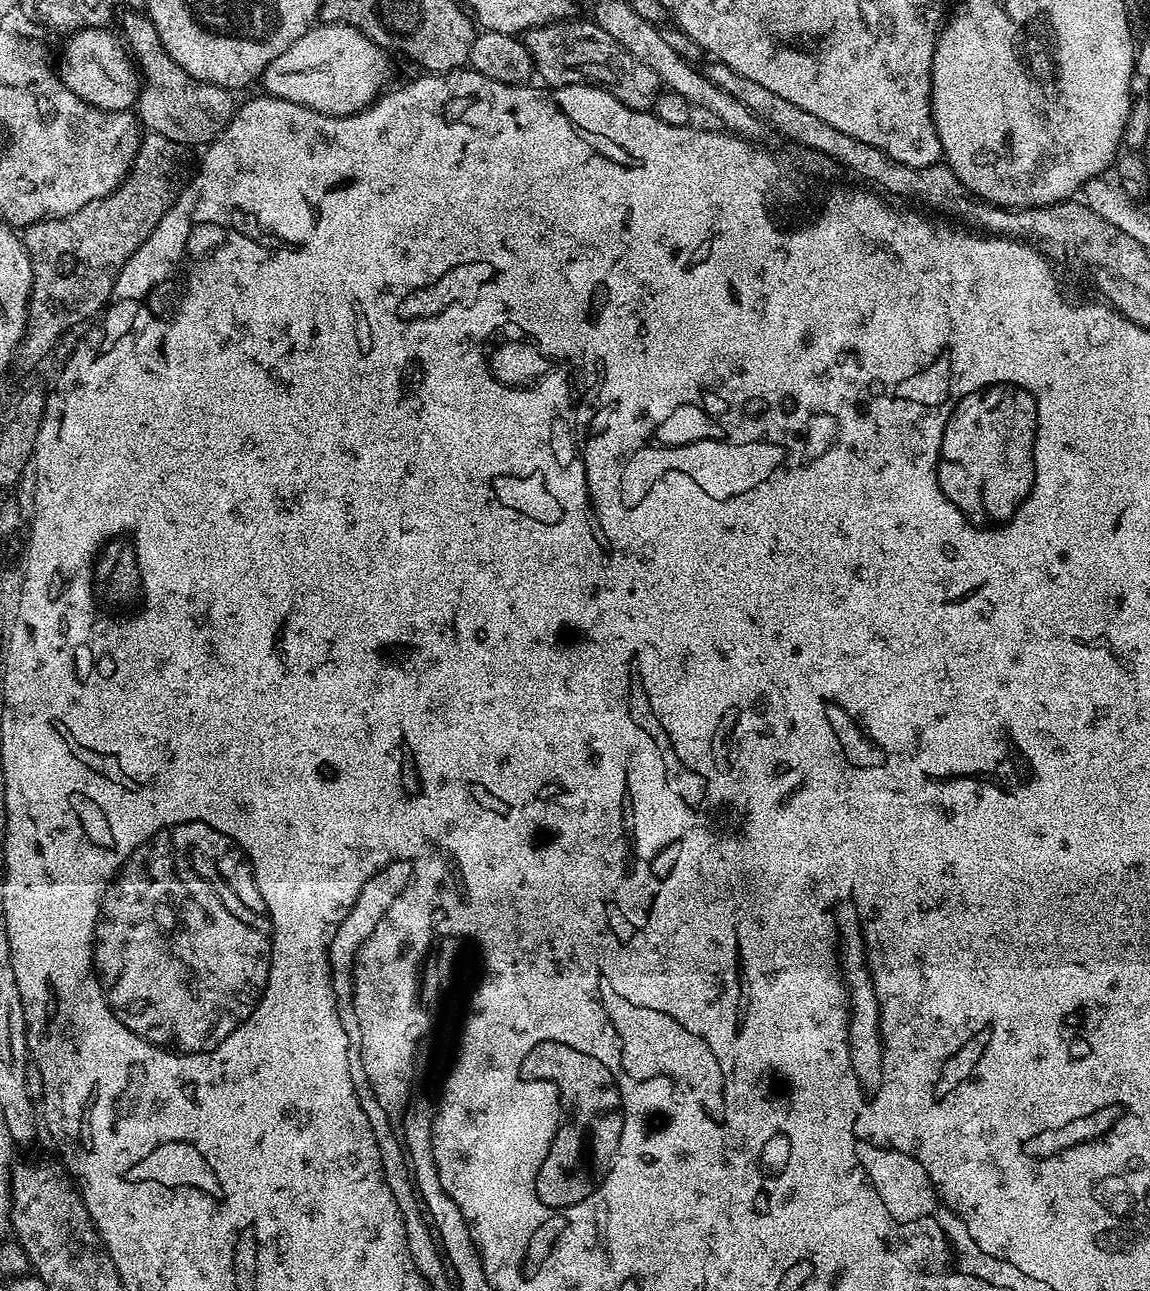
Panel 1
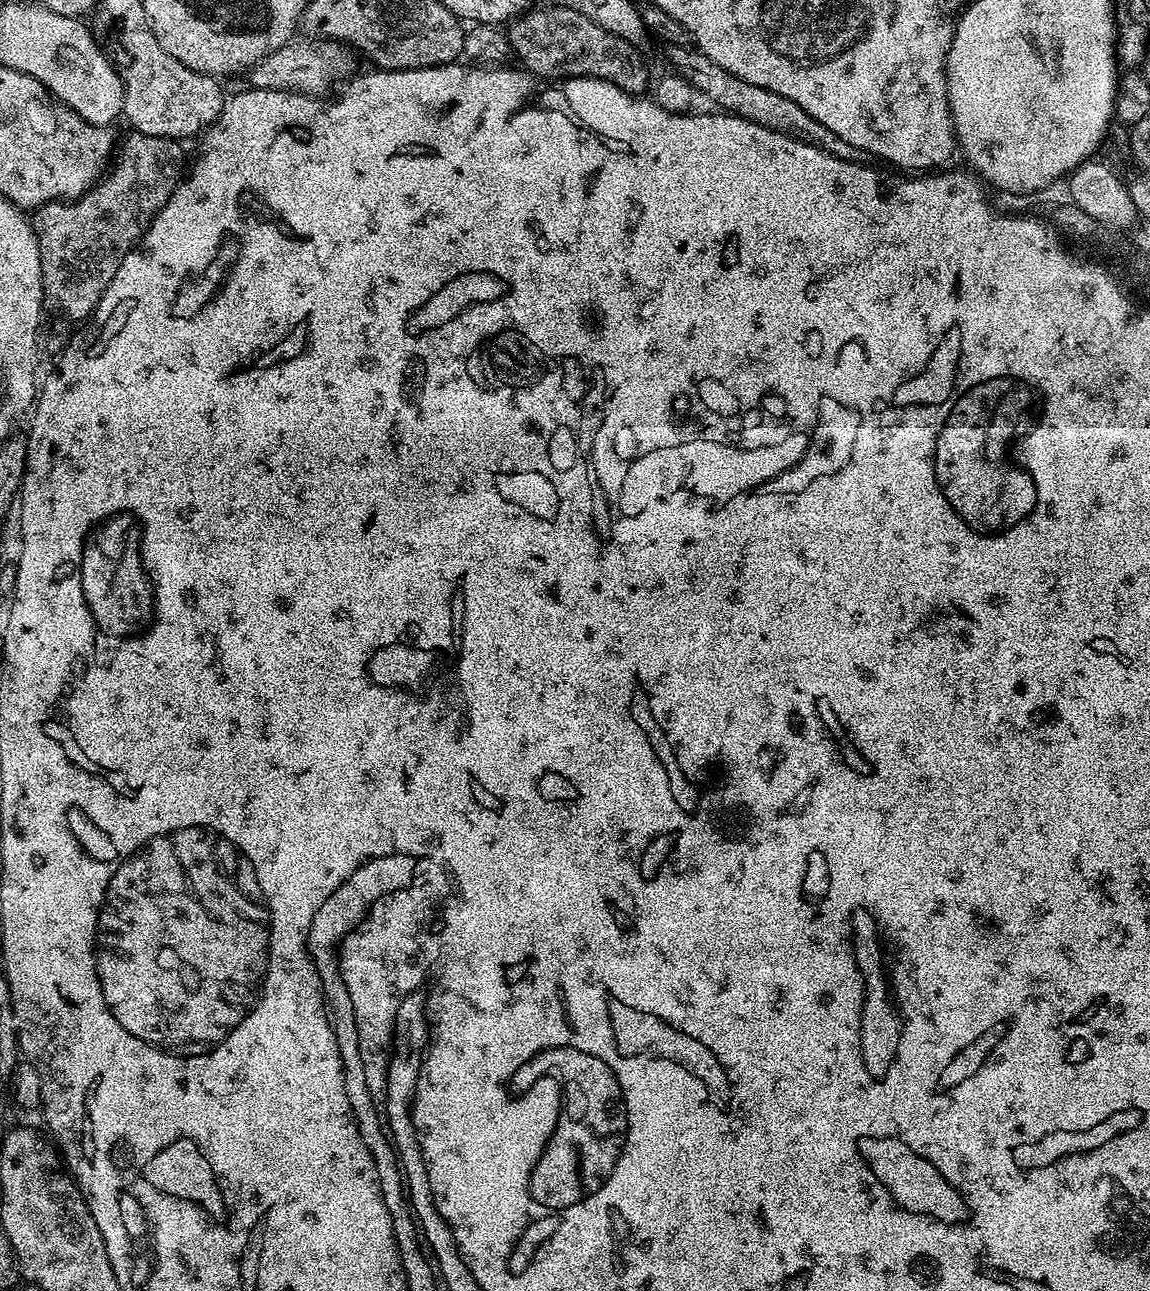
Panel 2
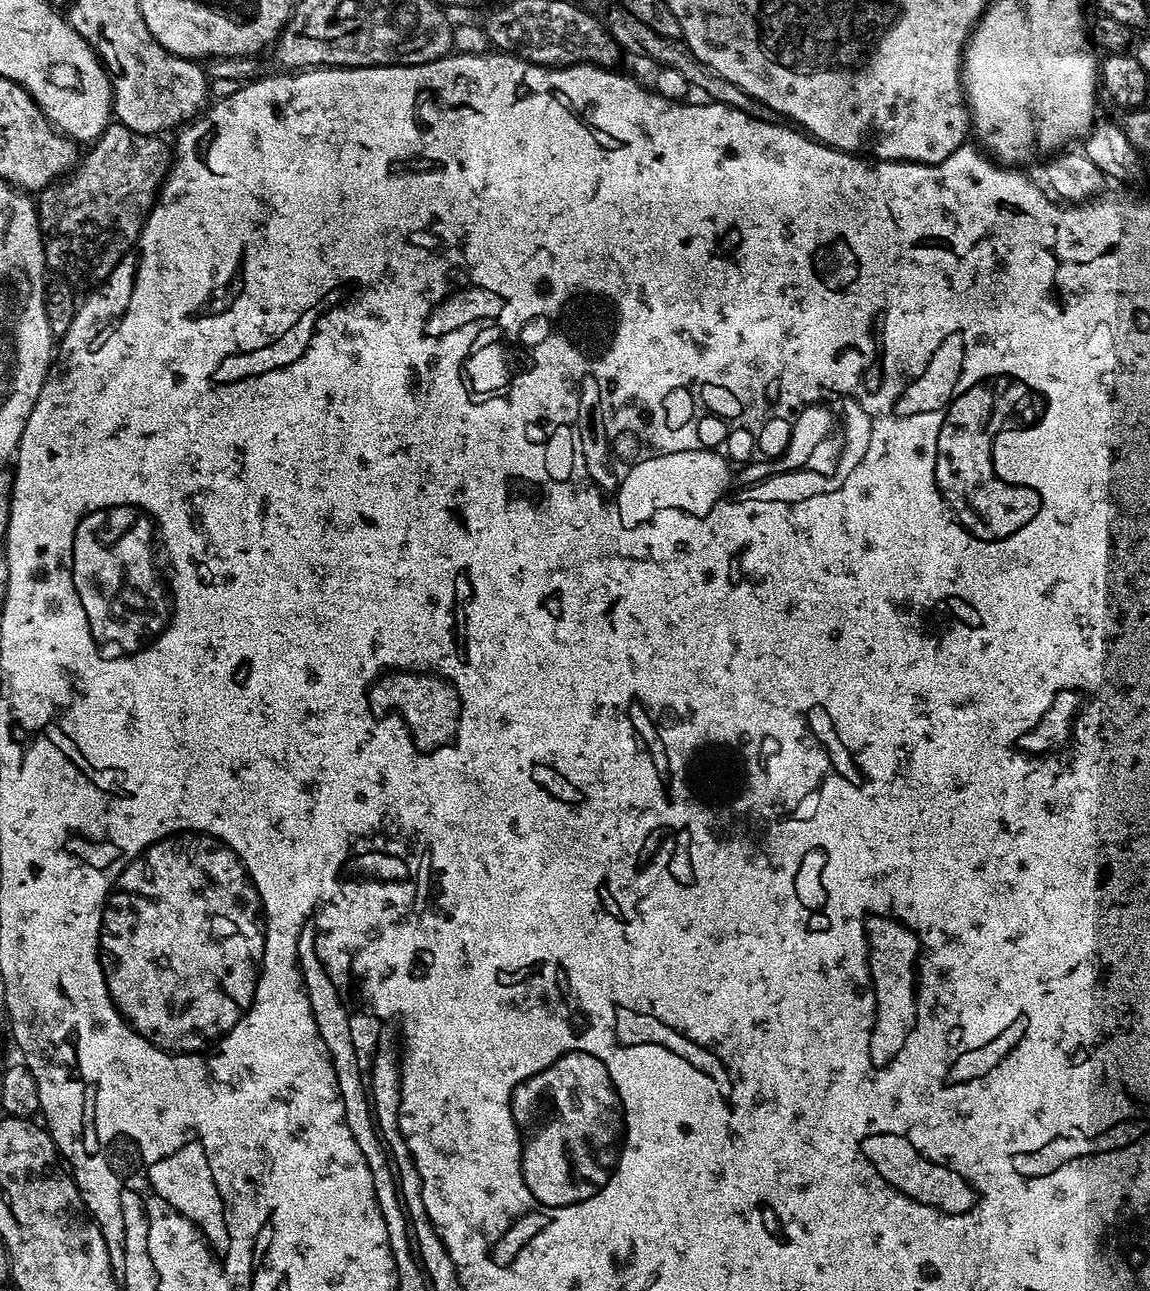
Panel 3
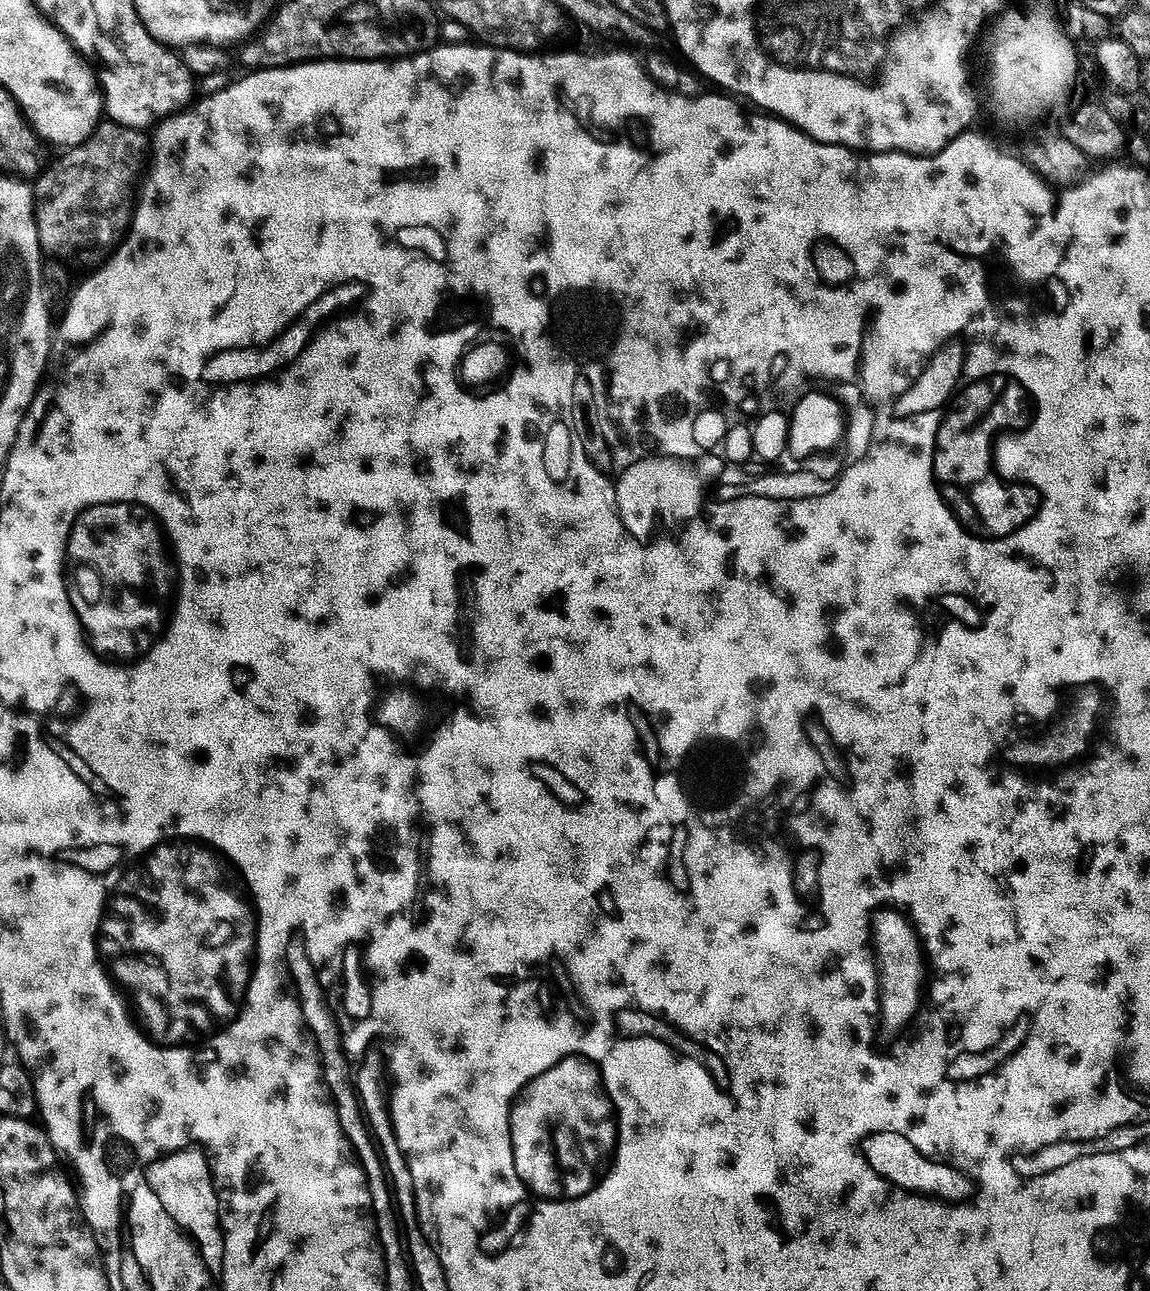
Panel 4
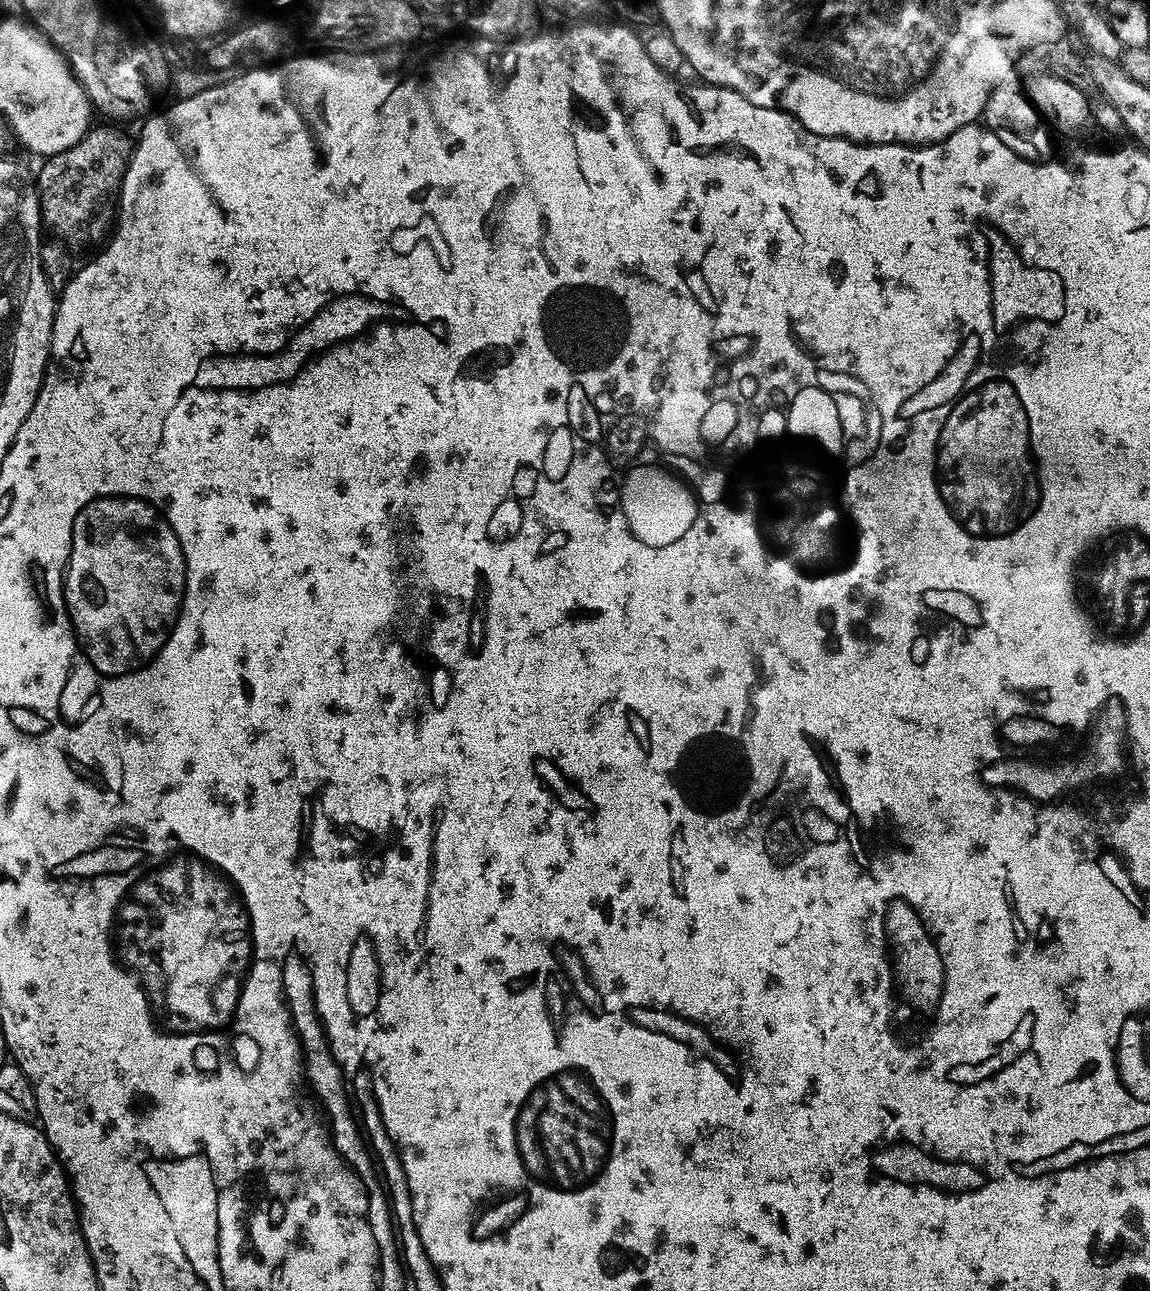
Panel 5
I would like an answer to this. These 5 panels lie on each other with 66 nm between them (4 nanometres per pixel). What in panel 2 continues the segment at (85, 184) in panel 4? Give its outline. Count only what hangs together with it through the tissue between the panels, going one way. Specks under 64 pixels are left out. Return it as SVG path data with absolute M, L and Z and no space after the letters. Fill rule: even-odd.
M137 135L135 139L133 144L124 139L119 141L118 151L115 153L110 171L97 180L88 191L71 202L44 204L35 209L31 217L32 229L40 247L40 265L44 276L56 276L56 272L48 272L48 264L52 264L48 256L60 256L60 288L51 293L51 303L53 300L61 308L59 311L65 317L76 322L87 321L95 312L100 296L106 290L106 286L110 286L110 278L114 278L122 258L139 244L145 227L151 224L152 217L172 197L177 184L182 179L180 167L184 164L184 152L177 141L169 140L166 136ZM72 256L88 256L88 260L80 260L80 264L72 264Z

